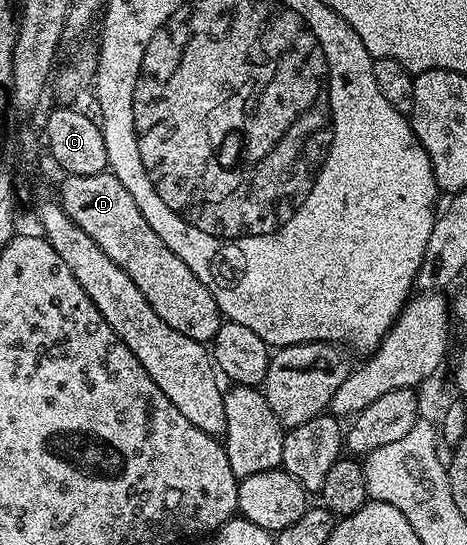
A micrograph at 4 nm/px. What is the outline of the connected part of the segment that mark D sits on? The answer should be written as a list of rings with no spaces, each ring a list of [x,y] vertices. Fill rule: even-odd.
[[[107,170],[87,176],[67,175],[65,179],[60,203],[66,214],[136,282],[137,289],[148,298],[156,314],[185,337],[201,342],[213,341],[224,319],[216,306],[216,298],[212,298],[208,286],[184,266],[180,257],[164,246],[160,234],[148,226],[148,218],[140,214],[136,198],[128,194],[120,178]]]

